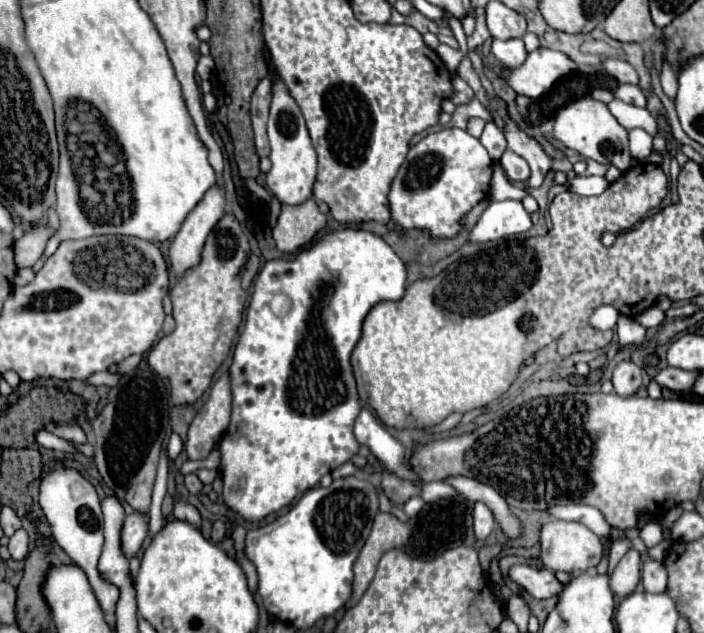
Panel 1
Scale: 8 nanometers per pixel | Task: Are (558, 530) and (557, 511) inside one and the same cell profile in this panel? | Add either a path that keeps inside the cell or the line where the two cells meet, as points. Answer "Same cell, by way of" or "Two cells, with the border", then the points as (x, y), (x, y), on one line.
Two cells, with the border (551, 520), (558, 519), (582, 523), (585, 527), (588, 527), (591, 531), (593, 531), (595, 535), (598, 535), (600, 538), (602, 538)

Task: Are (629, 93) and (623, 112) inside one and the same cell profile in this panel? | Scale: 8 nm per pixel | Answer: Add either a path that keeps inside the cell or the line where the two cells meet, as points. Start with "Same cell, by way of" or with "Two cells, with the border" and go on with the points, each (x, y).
Two cells, with the border (616, 98), (621, 99), (621, 101), (624, 101), (625, 103), (630, 103), (636, 105), (637, 107), (645, 108)

